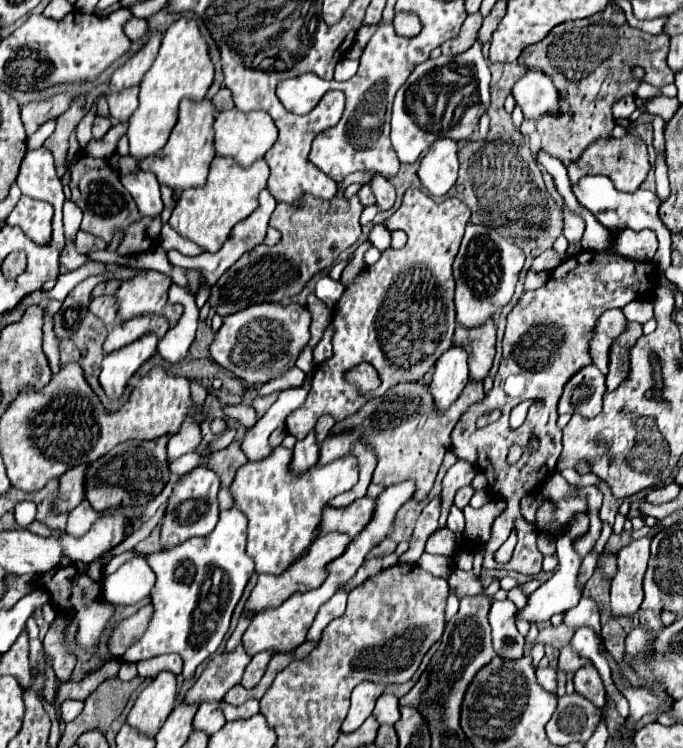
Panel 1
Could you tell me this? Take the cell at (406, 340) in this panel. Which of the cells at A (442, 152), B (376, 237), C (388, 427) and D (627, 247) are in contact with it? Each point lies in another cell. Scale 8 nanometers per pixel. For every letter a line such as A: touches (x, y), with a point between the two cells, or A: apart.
A: touches (432, 196)
B: touches (385, 228)
C: touches (377, 396)
D: apart

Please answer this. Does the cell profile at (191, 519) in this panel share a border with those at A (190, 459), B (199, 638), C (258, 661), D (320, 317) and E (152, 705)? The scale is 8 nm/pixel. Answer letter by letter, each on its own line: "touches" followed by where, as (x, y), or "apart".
A: touches (192, 469)
B: touches (196, 536)
C: apart
D: apart
E: apart

